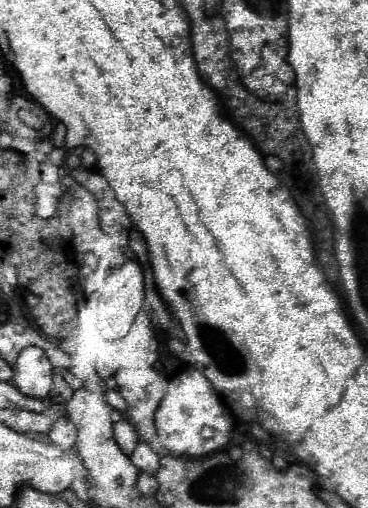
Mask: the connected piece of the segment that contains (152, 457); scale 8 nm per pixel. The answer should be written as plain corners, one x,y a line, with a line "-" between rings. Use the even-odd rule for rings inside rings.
139,442
137,448
131,454
131,462
141,470
141,472
149,472
155,474
159,470
159,454
145,442

